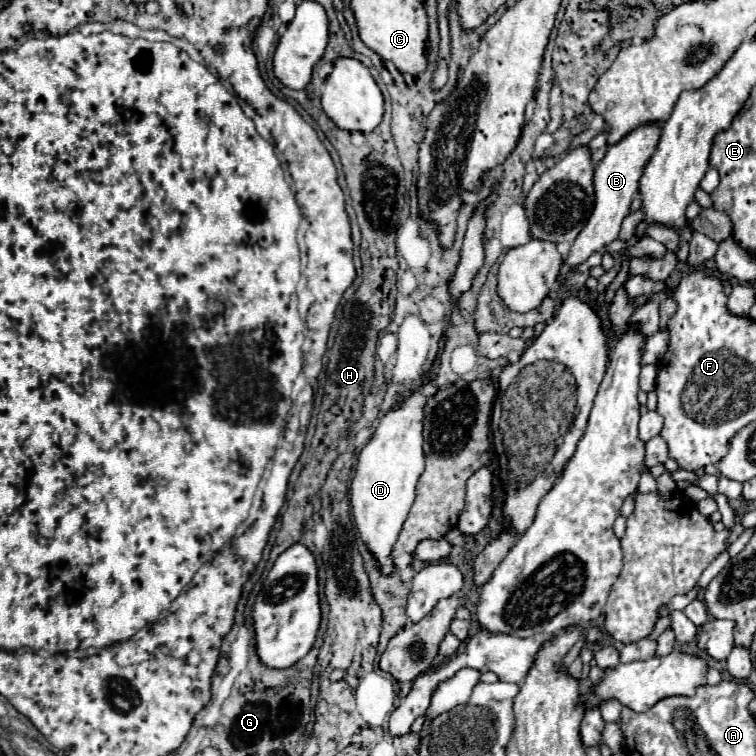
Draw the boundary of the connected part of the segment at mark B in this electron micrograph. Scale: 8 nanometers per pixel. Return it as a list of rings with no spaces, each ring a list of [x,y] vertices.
[[[660,122],[654,124],[644,124],[640,128],[636,128],[634,132],[630,132],[628,136],[624,136],[618,144],[610,146],[606,156],[596,164],[594,170],[594,210],[586,222],[586,226],[582,228],[582,232],[578,234],[578,238],[574,240],[570,254],[566,258],[566,264],[576,268],[582,262],[586,262],[594,252],[604,250],[610,242],[614,242],[618,238],[620,232],[620,224],[622,220],[628,216],[628,208],[632,198],[638,194],[638,180],[642,176],[642,168],[646,166],[646,160],[650,160],[650,156],[654,154],[654,148],[658,144],[658,136],[660,136]]]

